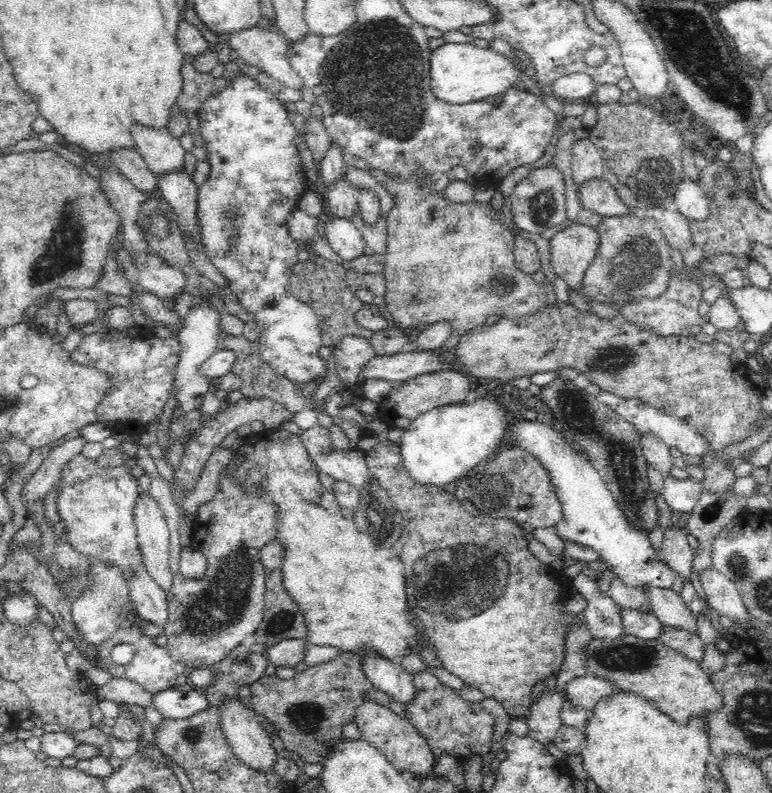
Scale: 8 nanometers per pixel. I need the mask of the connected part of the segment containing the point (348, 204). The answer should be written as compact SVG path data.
M345 177L336 180L324 195L326 201L326 217L352 218L352 214L358 214L359 203L354 186Z

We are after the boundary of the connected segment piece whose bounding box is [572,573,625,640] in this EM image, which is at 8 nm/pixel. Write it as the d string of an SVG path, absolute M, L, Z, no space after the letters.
M580 573L573 579L573 585L578 593L588 601L585 614L585 624L589 633L596 640L618 640L624 636L622 624L622 607L607 594L599 592L599 580Z

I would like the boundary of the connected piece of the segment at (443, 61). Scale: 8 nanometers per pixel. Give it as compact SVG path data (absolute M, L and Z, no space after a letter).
M445 43L438 48L431 50L430 56L431 68L431 87L432 93L438 97L439 100L448 102L449 104L469 104L483 101L488 96L498 96L512 88L520 78L520 66L514 60L496 54L490 46L487 48L480 48L471 43Z

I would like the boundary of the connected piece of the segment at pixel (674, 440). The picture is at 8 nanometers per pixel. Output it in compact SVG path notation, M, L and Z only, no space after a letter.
M600 391L596 396L598 402L608 405L614 412L628 421L639 432L639 435L651 435L661 443L666 444L670 449L676 448L682 452L683 457L688 461L694 461L706 454L706 443L701 439L700 434L690 428L684 421L666 414L660 408L654 408L651 404L646 404L638 399L625 399L616 396L611 392Z

